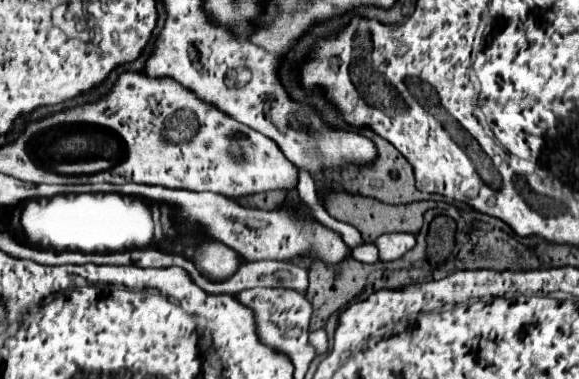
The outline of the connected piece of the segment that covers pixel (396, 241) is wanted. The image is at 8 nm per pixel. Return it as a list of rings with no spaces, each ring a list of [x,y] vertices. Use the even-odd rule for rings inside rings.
[[[409,233],[383,234],[375,241],[379,249],[379,258],[389,262],[401,258],[409,248],[415,246],[415,236]]]

